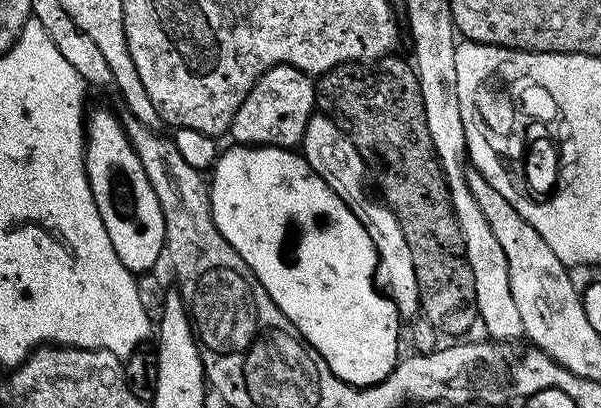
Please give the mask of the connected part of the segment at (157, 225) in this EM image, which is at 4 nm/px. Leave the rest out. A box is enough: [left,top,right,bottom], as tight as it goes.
[85,111,165,273]

